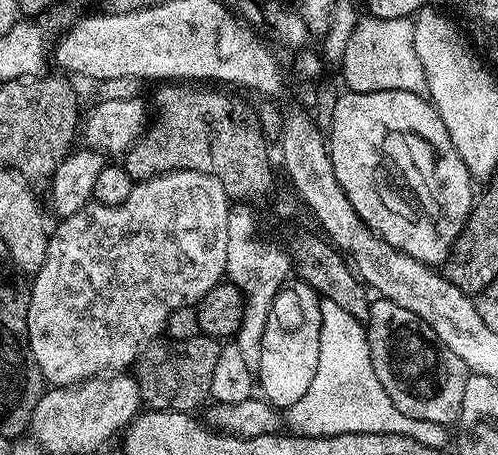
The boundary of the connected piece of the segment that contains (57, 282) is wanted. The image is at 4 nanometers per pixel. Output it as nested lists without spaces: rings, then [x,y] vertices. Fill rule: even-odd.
[[[168,172],[144,182],[134,183],[131,194],[127,194],[127,198],[122,204],[90,202],[83,205],[75,214],[64,217],[60,221],[61,225],[52,229],[47,246],[47,258],[41,269],[32,277],[33,288],[31,284],[28,289],[27,334],[29,335],[29,349],[38,362],[41,377],[45,379],[46,385],[82,384],[85,380],[100,377],[106,370],[113,374],[124,373],[137,360],[135,358],[144,350],[145,344],[152,345],[158,339],[156,336],[160,337],[164,333],[169,315],[180,308],[196,305],[213,287],[222,283],[226,279],[227,218],[230,207],[229,195],[213,176],[202,172]]]

